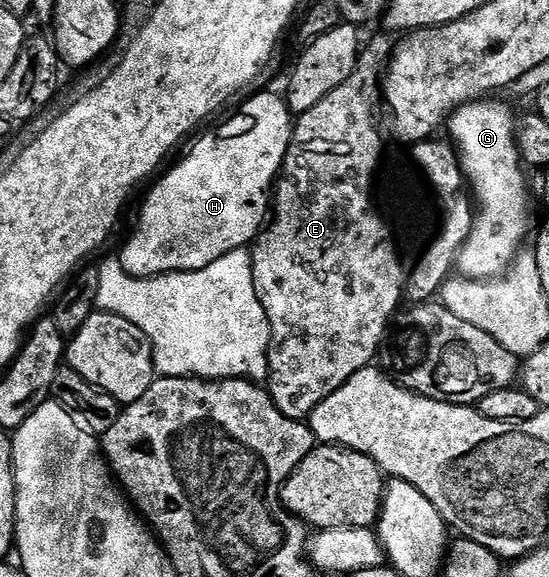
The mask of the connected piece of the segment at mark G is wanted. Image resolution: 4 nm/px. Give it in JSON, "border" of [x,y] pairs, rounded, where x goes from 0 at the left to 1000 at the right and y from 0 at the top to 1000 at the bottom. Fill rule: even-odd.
{"border":[[[869,175],[838,185],[823,194],[812,215],[836,270],[836,288],[871,360],[860,402],[834,449],[834,470],[838,466],[843,482],[869,487],[905,482],[949,433],[947,419],[962,407],[958,296],[947,279],[947,263],[940,260],[936,199],[933,206],[922,187],[889,177],[896,175]]]}

